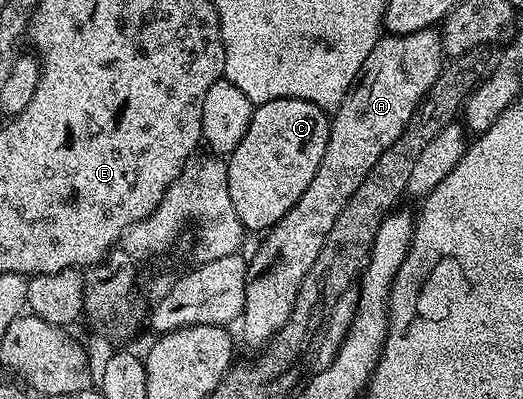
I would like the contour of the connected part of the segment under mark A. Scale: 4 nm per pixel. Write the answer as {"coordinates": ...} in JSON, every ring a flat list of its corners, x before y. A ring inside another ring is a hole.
{"coordinates":[[437,29,421,30,420,32,408,32,407,34,391,34,378,39,376,48,368,52,368,60,364,60,364,68,356,76,356,80,350,86,350,91,344,96,338,109,333,111,330,118,330,135,324,152,324,160,320,160,320,168,316,168,316,176,312,176,312,184,304,188,304,196,296,200,296,204,282,219,265,231,262,243,258,251,248,262,246,272,246,295,244,296,244,308,240,319,242,326,242,342,248,349,257,351,273,342,274,337,285,329,286,321,294,310,294,304,298,299,298,291,307,274,310,273,316,256,320,256,320,248,324,248,324,240,328,232,332,232,332,224,336,224,336,216,344,212,344,204,352,200,352,192,364,184,364,176,396,144,400,132,412,120,412,112,422,103,423,96,436,84,444,69,444,53,442,49,442,35]]}

